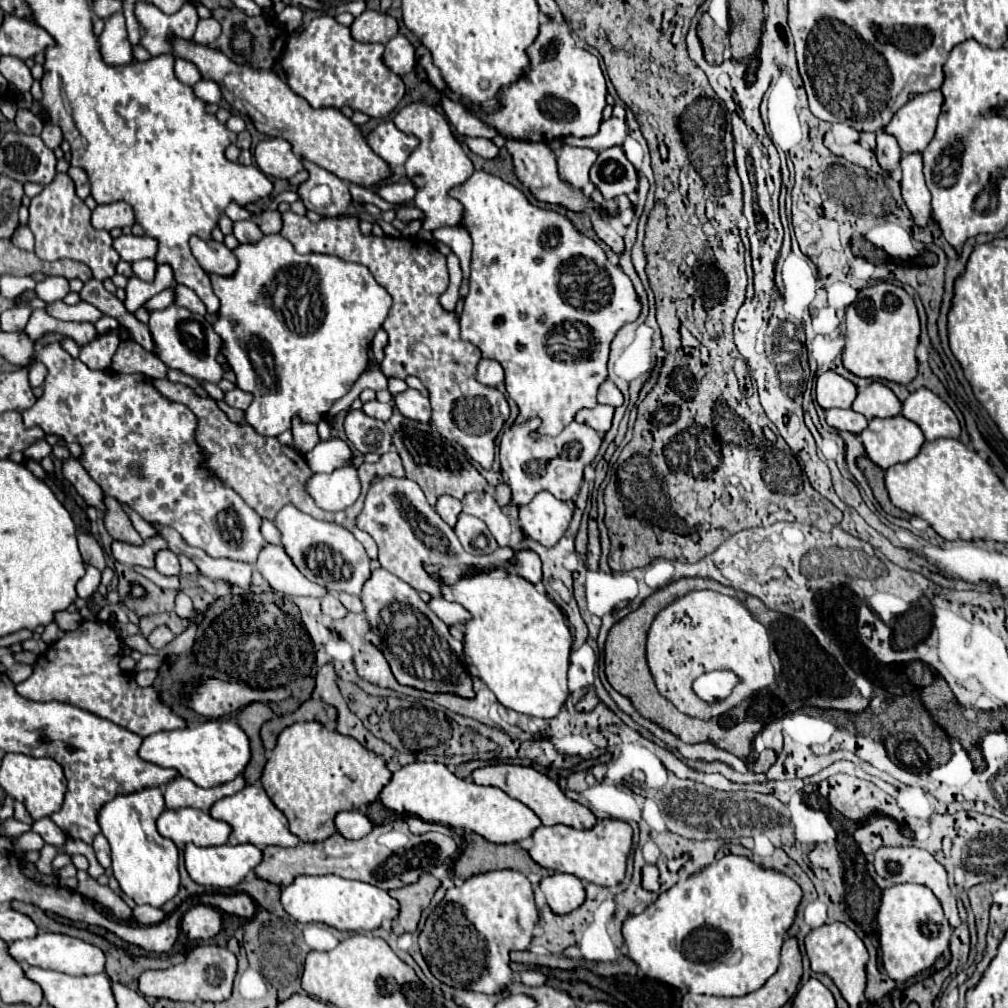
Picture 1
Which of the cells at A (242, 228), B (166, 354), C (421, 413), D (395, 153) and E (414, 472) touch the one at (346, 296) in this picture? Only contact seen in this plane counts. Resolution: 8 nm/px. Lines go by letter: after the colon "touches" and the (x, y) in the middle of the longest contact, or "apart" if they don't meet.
A: touches (252, 243)
B: touches (217, 335)
C: apart
D: apart
E: apart

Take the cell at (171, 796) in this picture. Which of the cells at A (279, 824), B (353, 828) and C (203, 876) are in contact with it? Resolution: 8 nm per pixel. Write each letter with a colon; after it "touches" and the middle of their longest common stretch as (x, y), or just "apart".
A: touches (227, 796)
B: apart
C: apart

